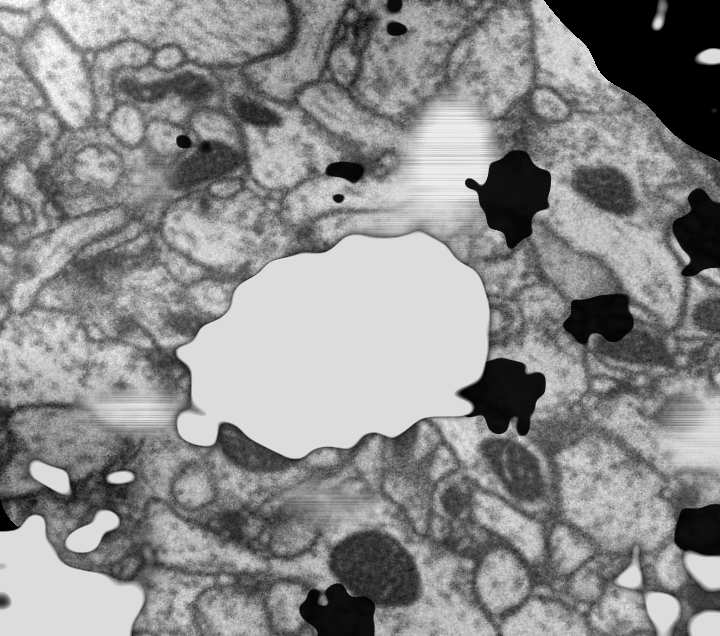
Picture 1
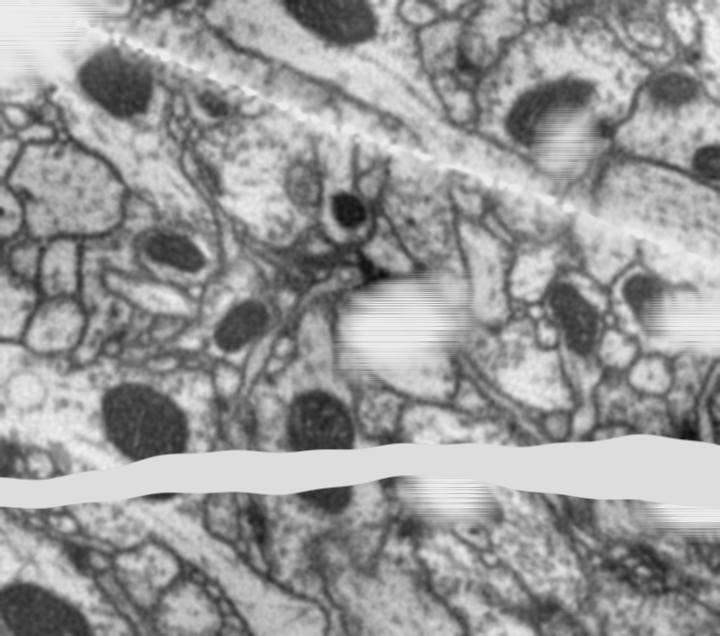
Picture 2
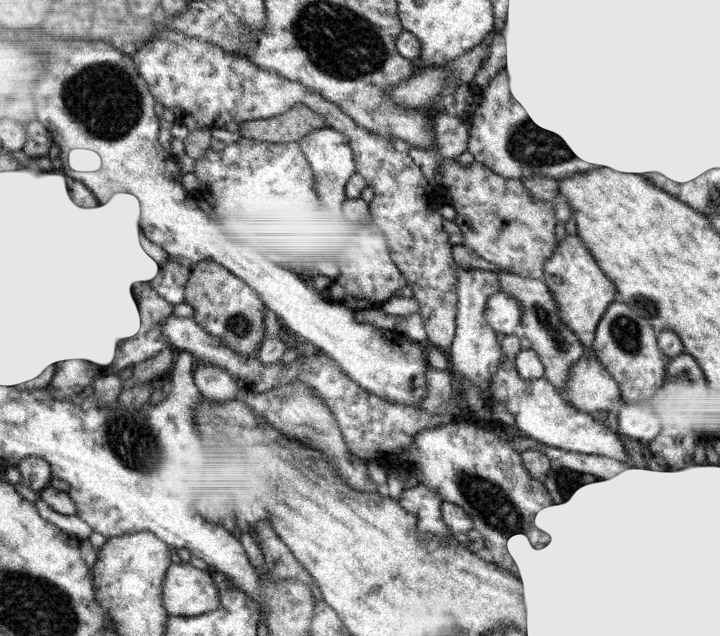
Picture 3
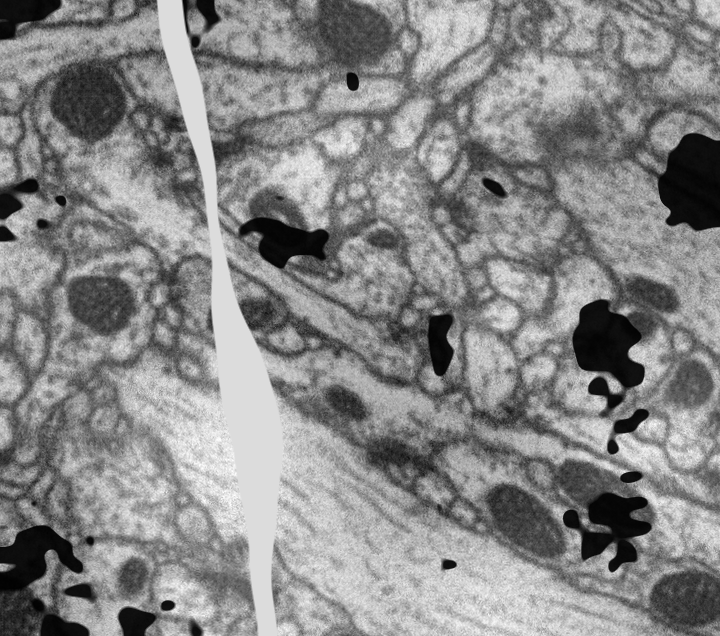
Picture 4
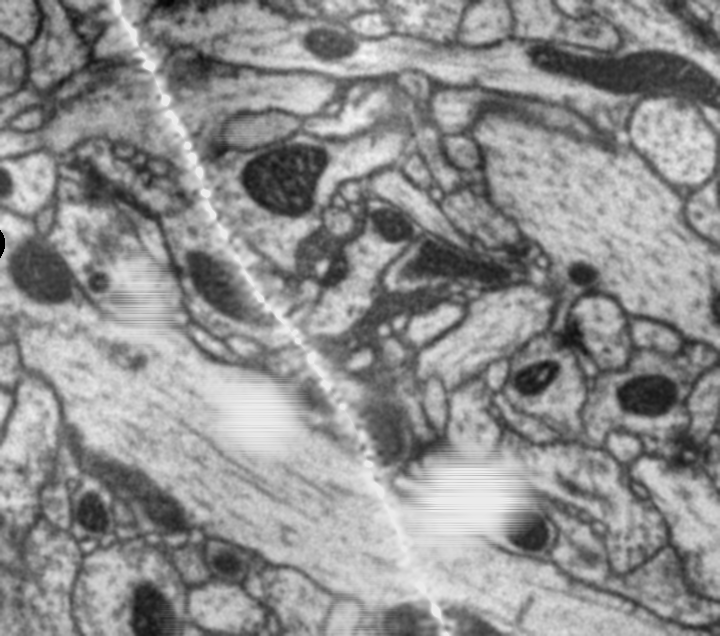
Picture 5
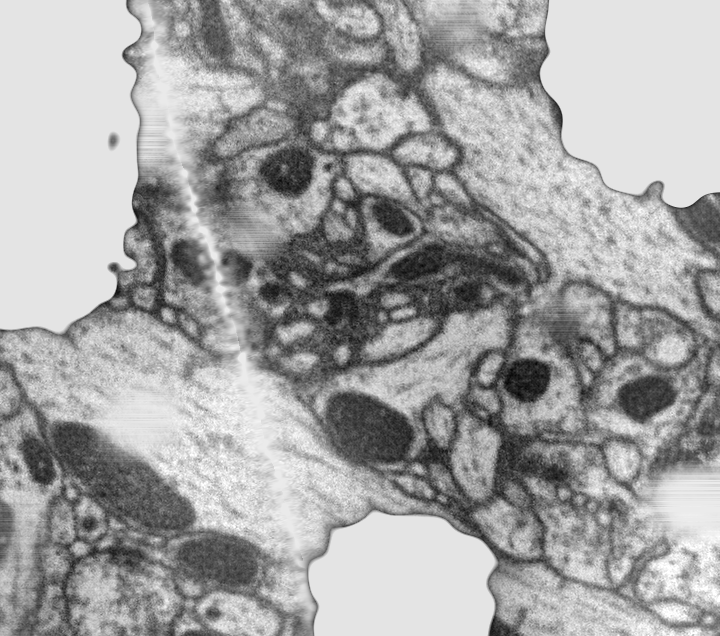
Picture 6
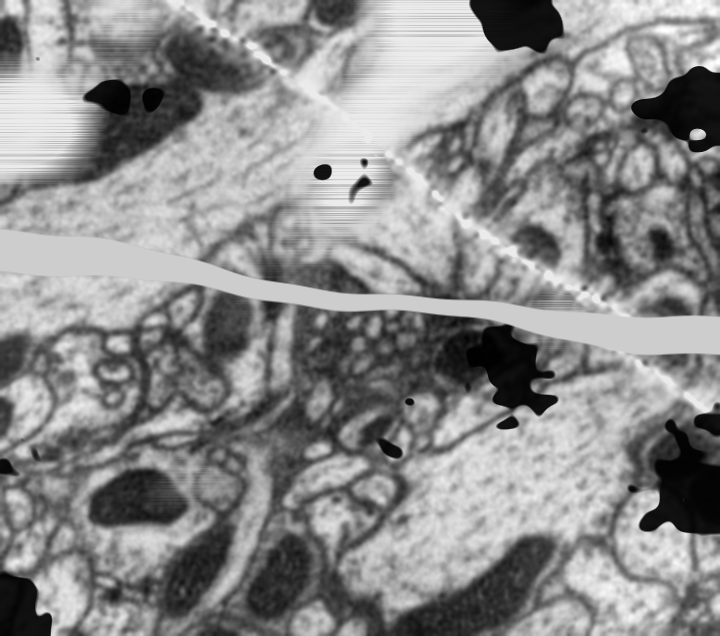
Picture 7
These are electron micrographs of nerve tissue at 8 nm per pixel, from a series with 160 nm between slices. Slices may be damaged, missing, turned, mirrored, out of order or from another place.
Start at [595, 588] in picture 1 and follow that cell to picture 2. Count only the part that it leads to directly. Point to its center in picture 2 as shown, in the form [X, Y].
[25, 259]

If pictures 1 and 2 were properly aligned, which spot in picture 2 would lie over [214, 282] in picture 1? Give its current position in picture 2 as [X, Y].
[477, 402]

